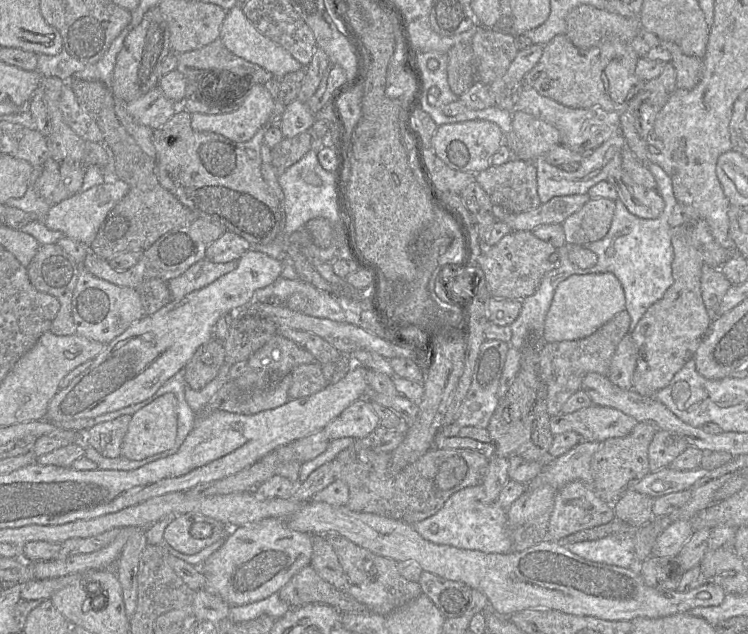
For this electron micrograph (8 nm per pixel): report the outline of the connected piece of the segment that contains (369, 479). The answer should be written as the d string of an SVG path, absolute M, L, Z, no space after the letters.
M349 446L341 451L336 460L341 464L337 480L344 481L349 488L347 508L354 512L376 515L414 524L434 515L454 493L469 486L482 485L489 459L484 454L470 449L443 449L432 447L417 461L406 466L397 474L388 471L391 453L377 453L368 449L356 451Z

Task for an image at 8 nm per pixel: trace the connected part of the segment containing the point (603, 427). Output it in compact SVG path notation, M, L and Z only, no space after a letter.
M590 405L572 413L559 413L550 418L553 435L567 431L578 433L585 441L604 442L631 432L638 421L624 412L606 406Z

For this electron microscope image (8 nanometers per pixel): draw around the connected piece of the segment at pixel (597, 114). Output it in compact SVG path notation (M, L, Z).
M531 87L518 88L516 109L529 113L556 127L564 146L584 155L591 153L614 135L620 134L620 113L601 107L572 108L539 94Z

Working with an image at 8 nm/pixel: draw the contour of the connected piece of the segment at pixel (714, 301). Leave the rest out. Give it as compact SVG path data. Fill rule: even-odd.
M706 264L703 265L701 274L701 294L704 304L713 318L717 315L722 315L718 314L718 307L731 286L732 284L720 269L712 268Z

